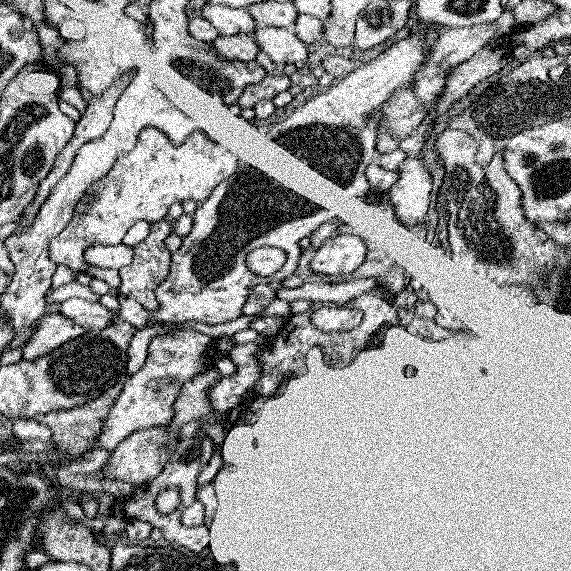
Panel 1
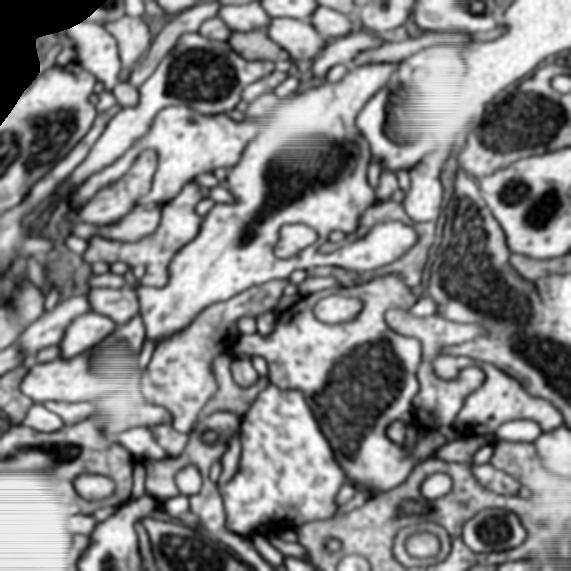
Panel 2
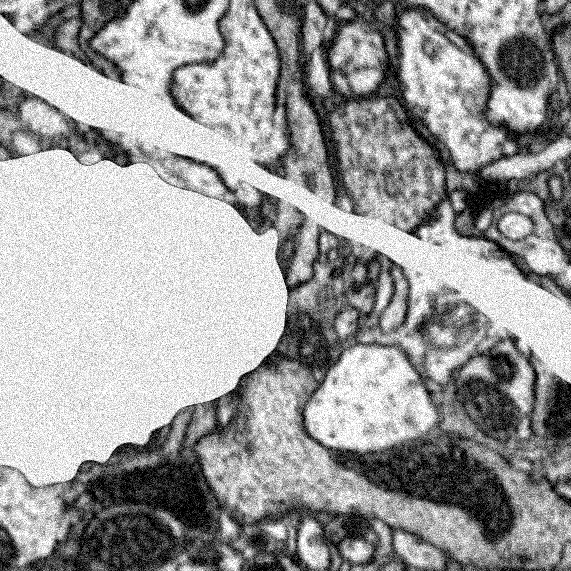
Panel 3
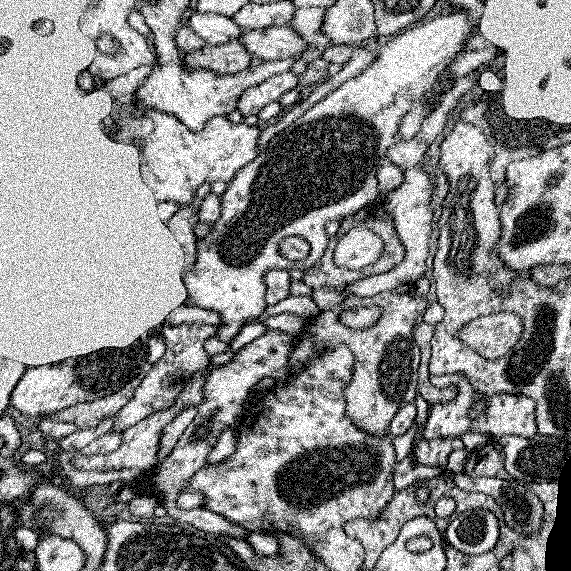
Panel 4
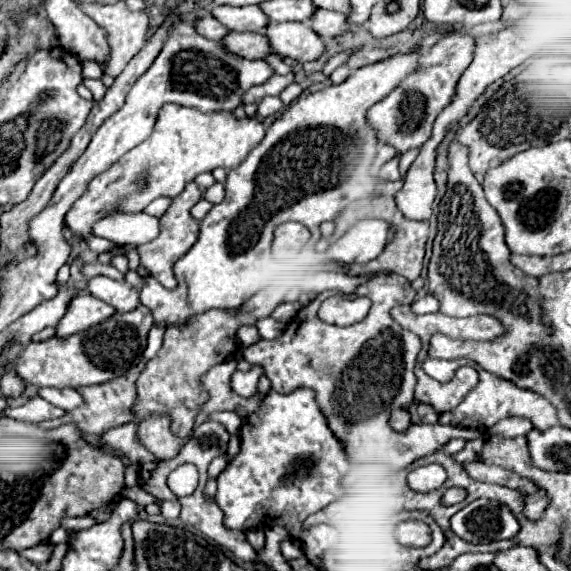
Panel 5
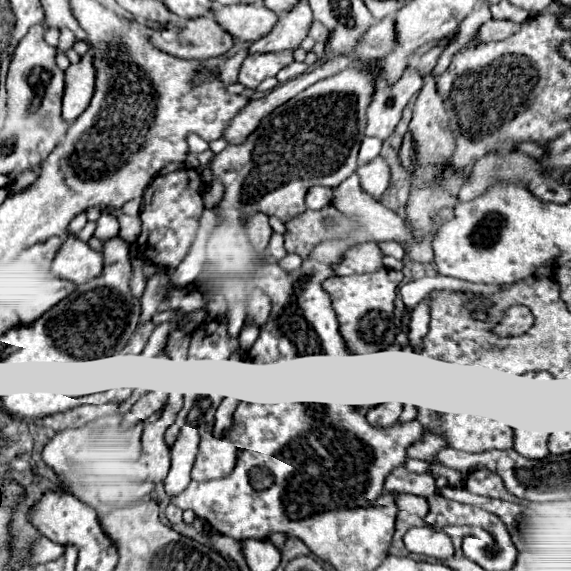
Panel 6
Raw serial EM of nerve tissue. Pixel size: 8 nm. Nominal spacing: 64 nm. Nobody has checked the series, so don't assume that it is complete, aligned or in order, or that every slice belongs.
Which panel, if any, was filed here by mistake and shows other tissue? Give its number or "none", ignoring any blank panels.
3

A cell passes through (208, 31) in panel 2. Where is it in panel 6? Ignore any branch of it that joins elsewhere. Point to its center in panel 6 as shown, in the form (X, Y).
(142, 8)

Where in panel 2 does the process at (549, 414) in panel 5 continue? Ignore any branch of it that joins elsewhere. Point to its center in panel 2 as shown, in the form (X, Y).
(502, 400)

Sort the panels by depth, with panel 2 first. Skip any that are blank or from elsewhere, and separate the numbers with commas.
2, 5, 1, 4, 6

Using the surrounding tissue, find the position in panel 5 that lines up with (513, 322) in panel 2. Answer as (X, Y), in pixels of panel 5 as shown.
(510, 319)

